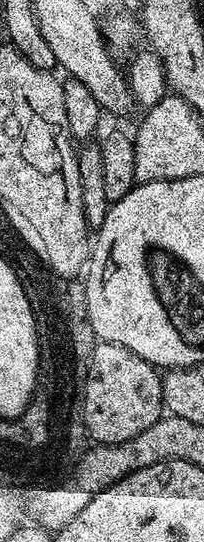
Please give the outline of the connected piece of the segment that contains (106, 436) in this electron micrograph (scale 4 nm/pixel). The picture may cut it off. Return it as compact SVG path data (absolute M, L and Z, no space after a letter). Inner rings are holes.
M99 341L91 353L80 406L83 427L91 439L95 438L95 443L120 445L152 427L163 416L162 374L148 360L124 348L124 344Z

